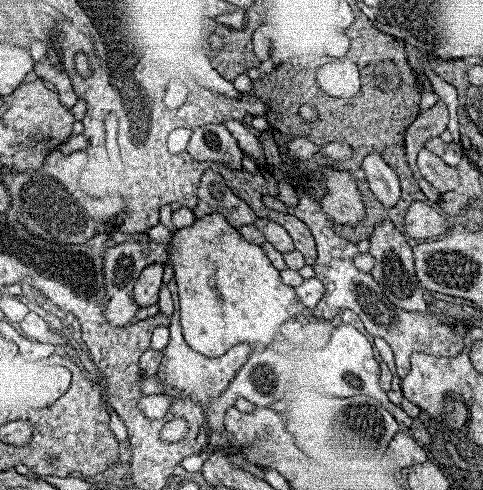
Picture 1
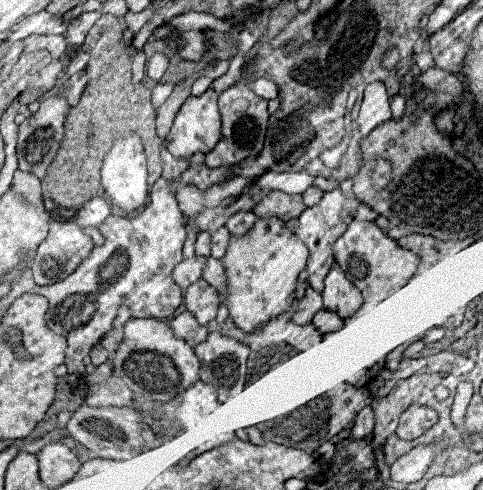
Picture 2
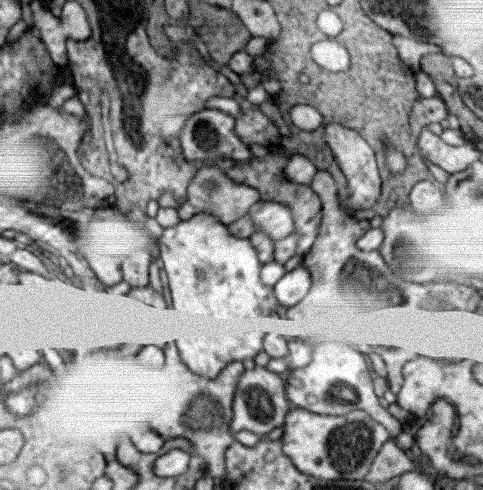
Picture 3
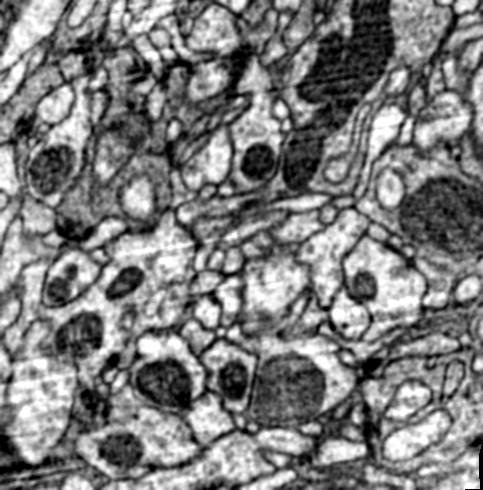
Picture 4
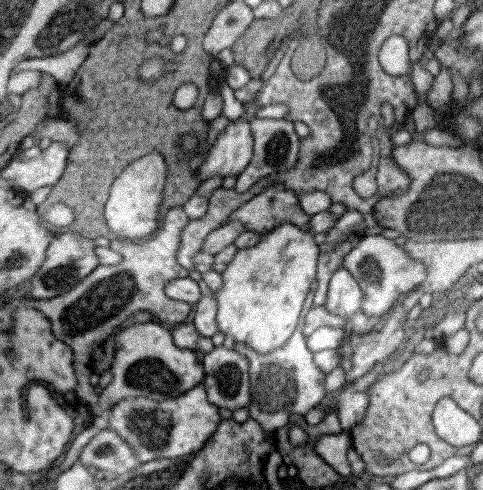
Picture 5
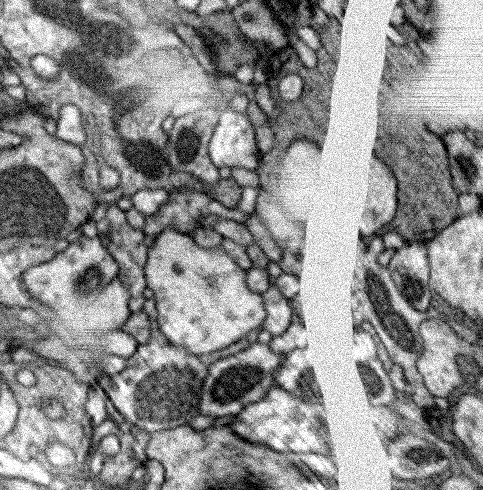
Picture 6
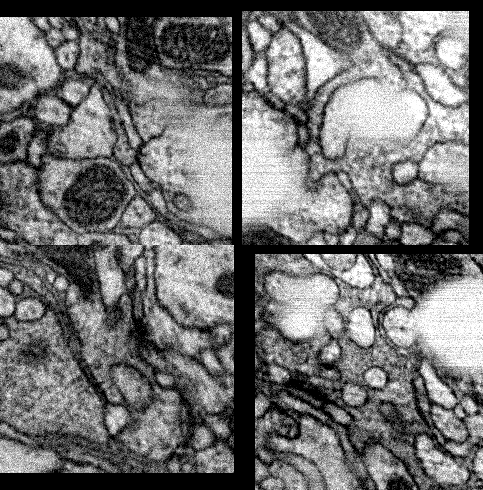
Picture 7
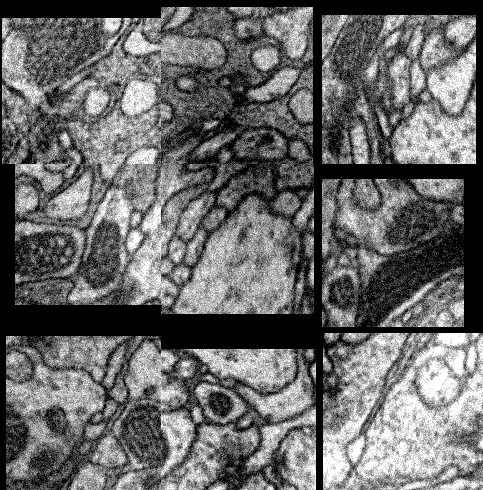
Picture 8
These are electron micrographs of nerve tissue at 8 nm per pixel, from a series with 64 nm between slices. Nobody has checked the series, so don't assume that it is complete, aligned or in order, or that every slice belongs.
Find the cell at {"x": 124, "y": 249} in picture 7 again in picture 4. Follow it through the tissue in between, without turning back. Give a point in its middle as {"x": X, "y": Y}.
{"x": 345, "y": 314}

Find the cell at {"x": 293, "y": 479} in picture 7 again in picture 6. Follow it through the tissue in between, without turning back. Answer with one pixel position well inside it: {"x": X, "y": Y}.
{"x": 238, "y": 232}

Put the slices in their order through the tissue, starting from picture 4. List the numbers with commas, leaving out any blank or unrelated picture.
4, 2, 6, 5, 3, 1, 8, 7

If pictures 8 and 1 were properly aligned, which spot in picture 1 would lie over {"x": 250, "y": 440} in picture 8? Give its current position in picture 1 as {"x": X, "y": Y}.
{"x": 234, "y": 417}

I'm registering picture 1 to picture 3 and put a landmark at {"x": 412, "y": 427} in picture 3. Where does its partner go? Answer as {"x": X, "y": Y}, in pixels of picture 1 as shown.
{"x": 422, "y": 418}

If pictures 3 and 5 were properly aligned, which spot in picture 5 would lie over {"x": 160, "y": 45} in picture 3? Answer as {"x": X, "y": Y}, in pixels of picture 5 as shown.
{"x": 315, "y": 65}

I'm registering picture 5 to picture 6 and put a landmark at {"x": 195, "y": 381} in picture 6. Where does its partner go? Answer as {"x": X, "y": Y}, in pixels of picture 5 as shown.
{"x": 254, "y": 375}

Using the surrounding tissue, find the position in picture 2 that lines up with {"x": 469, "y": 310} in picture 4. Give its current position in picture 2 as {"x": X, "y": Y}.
{"x": 480, "y": 331}

